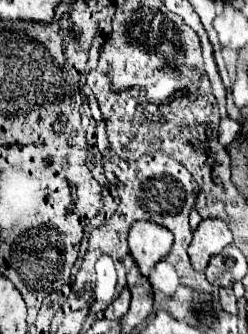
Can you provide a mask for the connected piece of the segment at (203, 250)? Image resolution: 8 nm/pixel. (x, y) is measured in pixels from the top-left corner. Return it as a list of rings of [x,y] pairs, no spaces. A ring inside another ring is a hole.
[[[218,218],[202,220],[200,226],[194,230],[194,238],[188,246],[188,256],[194,270],[206,270],[210,256],[218,254],[230,242],[232,242],[232,232],[228,230],[226,222]]]

